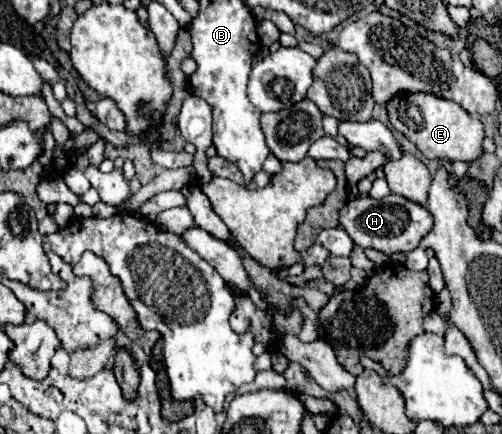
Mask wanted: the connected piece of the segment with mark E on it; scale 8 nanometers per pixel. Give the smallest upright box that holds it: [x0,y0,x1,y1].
[387,94,483,164]

